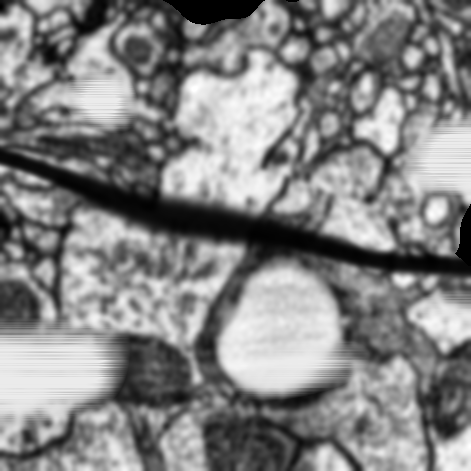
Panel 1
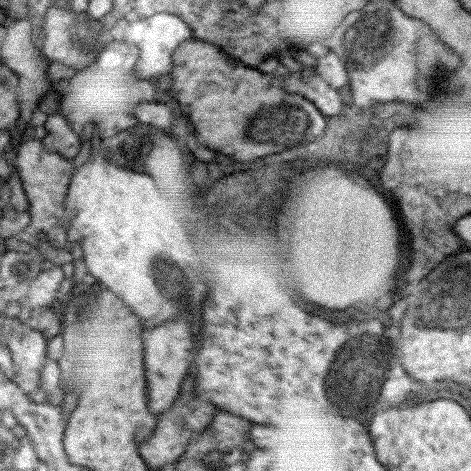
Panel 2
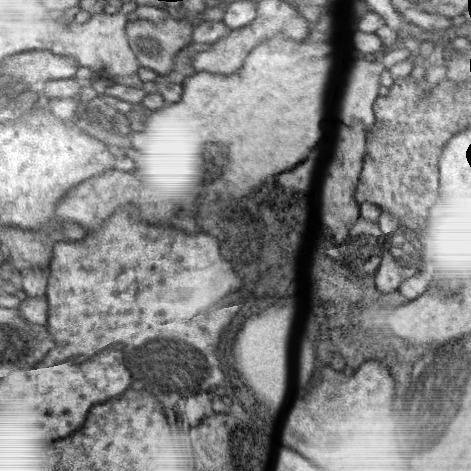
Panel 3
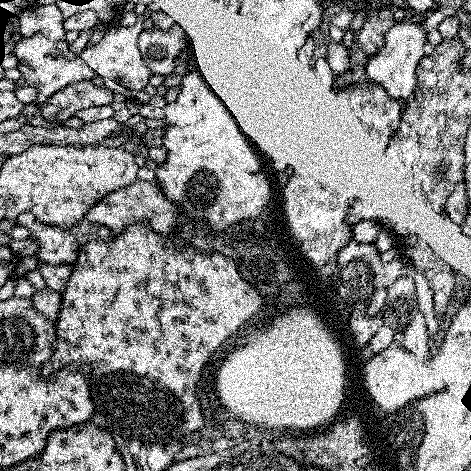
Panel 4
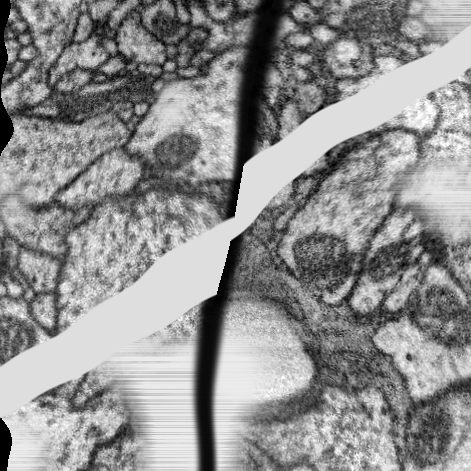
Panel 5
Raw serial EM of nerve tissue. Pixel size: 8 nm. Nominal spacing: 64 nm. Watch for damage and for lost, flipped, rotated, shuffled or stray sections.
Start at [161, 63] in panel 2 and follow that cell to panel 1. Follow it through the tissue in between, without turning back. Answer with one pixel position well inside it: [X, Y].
[382, 125]

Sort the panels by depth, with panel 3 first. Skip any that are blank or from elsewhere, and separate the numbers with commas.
3, 4, 1, 5, 2

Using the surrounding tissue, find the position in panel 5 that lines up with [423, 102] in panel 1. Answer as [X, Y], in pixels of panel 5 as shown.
[454, 87]

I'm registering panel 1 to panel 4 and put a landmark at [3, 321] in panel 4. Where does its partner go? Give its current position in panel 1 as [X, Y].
[5, 286]

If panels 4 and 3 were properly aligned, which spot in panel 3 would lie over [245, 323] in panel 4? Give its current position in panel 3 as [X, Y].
[215, 302]

